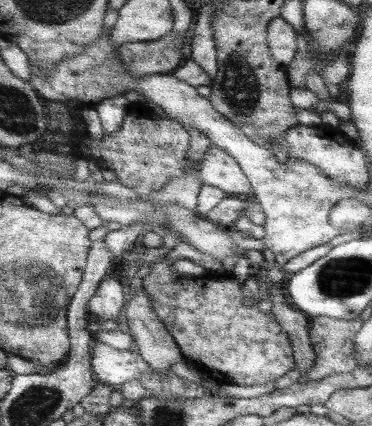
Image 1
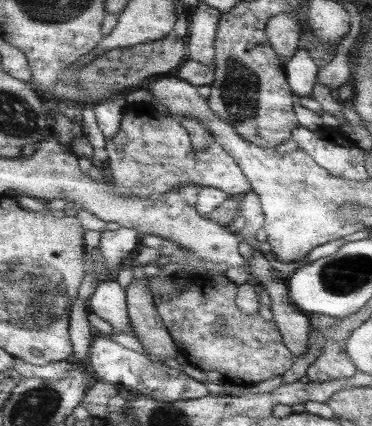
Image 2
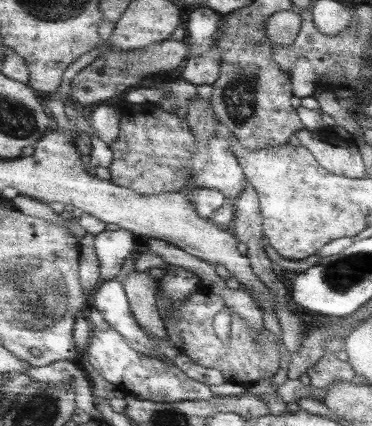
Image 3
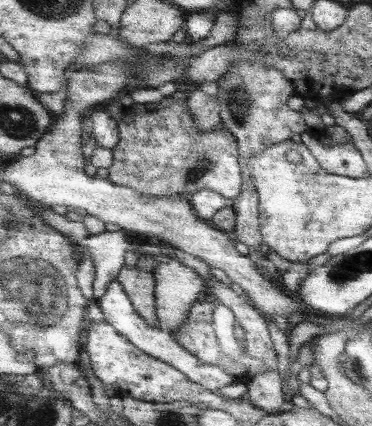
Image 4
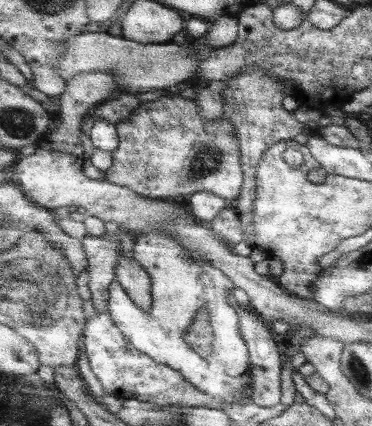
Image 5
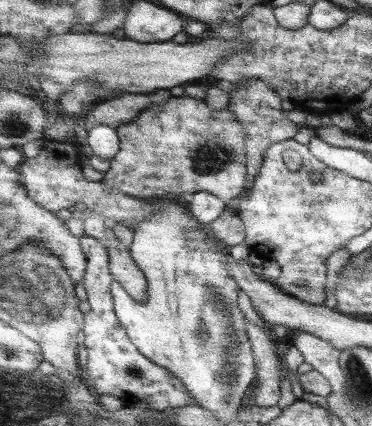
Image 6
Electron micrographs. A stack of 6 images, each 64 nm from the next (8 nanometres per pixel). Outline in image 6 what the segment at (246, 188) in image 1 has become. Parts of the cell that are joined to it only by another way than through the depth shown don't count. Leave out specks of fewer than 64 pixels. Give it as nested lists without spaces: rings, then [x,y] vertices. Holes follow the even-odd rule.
[[[175,96],[167,102],[159,102],[143,110],[129,124],[117,128],[121,138],[119,154],[111,160],[111,168],[105,174],[103,186],[111,190],[121,190],[139,200],[161,200],[161,198],[191,198],[197,192],[211,192],[225,200],[235,200],[239,192],[243,192],[247,184],[247,168],[243,156],[243,128],[235,120],[235,116],[221,108],[221,112],[213,112],[213,108],[195,98]]]

